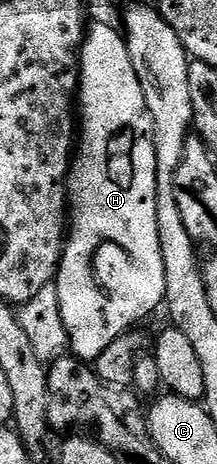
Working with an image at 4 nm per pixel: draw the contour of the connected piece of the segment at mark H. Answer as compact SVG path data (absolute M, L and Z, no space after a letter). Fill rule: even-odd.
M90 24L85 34L85 44L81 47L81 84L79 86L79 140L75 145L75 156L72 158L69 167L69 180L67 182L67 209L71 214L71 224L67 229L67 240L65 242L64 250L61 254L61 266L57 269L55 284L58 289L59 307L62 308L63 325L66 328L69 336L68 348L71 350L72 356L76 357L78 361L86 363L96 362L97 354L99 352L99 340L97 341L97 329L105 329L108 325L129 325L125 327L137 327L144 317L152 315L156 309L162 308L165 300L165 276L163 275L163 251L159 247L159 223L157 222L157 164L155 163L155 147L153 146L153 120L149 118L149 108L145 102L143 95L143 87L139 83L139 75L135 75L135 67L131 63L131 55L125 46L124 36L116 28L111 26L103 26L101 24Z

